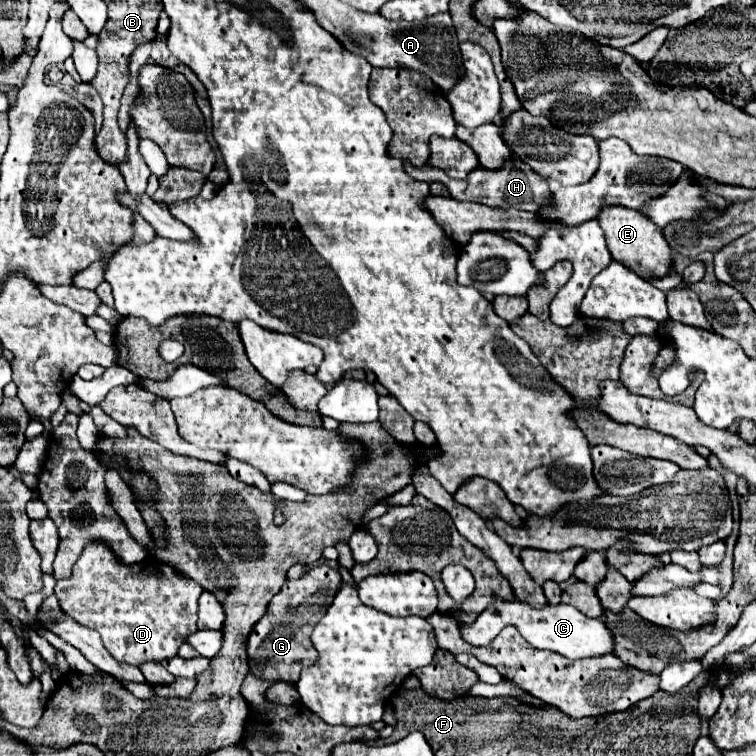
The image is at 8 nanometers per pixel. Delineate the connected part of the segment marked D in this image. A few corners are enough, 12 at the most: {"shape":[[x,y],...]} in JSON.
{"shape":[[91,540],[61,610],[131,666],[197,630],[197,582]]}

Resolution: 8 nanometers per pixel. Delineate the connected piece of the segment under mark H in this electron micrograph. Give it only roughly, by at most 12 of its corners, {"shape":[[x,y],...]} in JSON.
{"shape":[[527,164],[479,168],[465,180],[433,166],[407,166],[415,180],[439,180],[459,202],[535,212],[545,178]]}

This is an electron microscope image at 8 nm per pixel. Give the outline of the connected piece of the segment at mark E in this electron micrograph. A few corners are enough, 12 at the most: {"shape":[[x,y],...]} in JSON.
{"shape":[[631,208],[597,218],[615,262],[643,280],[673,264],[661,228]]}

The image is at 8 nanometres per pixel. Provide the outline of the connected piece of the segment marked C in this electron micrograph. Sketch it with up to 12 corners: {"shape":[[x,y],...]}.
{"shape":[[493,600],[463,640],[487,646],[515,626],[565,658],[615,654],[605,618],[567,604]]}

